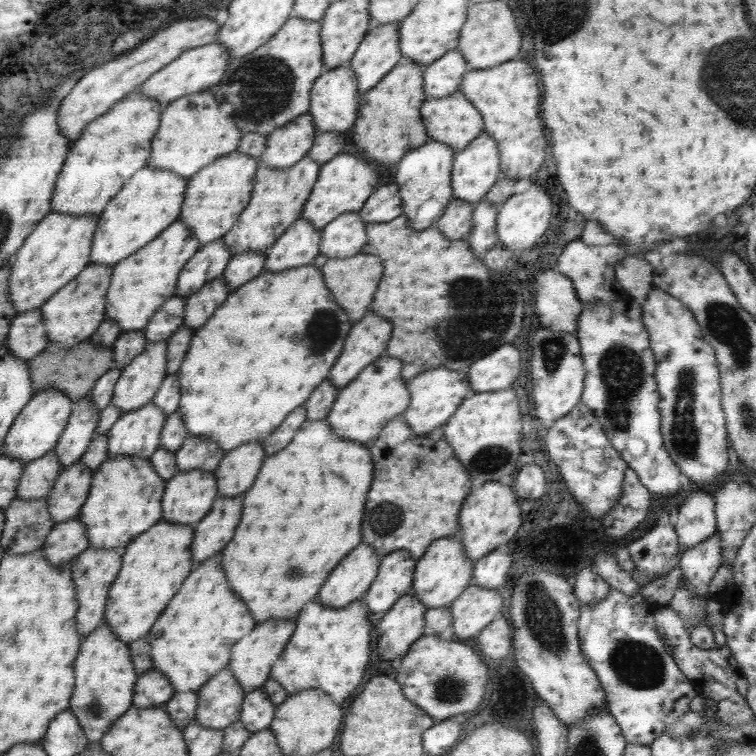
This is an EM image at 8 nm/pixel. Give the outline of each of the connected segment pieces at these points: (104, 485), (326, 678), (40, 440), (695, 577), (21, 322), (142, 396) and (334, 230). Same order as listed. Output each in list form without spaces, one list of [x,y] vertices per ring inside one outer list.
[[[106,458],[98,470],[92,472],[90,490],[86,502],[82,504],[79,522],[84,526],[87,542],[92,549],[123,550],[134,538],[146,533],[162,518],[162,495],[165,482],[154,472],[150,460],[144,458]]]
[[[317,600],[302,606],[294,619],[296,628],[286,643],[282,655],[271,668],[274,678],[287,696],[302,690],[322,690],[334,704],[348,700],[360,686],[370,656],[370,621],[360,600],[350,602],[344,608],[328,608]]]
[[[46,388],[33,393],[30,402],[20,410],[8,430],[4,441],[4,454],[10,456],[10,460],[18,460],[25,465],[36,458],[42,458],[42,454],[48,454],[55,450],[62,431],[64,430],[74,402],[58,388]]]
[[[718,533],[699,544],[689,547],[679,560],[682,569],[682,580],[686,581],[689,590],[701,600],[710,596],[707,589],[718,568],[722,565],[722,542]]]
[[[40,309],[20,312],[11,320],[5,348],[16,358],[29,361],[38,356],[48,343]]]
[[[147,342],[146,348],[122,369],[113,390],[112,404],[121,414],[152,402],[166,378],[167,342]]]
[[[356,212],[338,215],[320,232],[320,254],[328,260],[344,260],[362,252],[366,245],[365,224]]]

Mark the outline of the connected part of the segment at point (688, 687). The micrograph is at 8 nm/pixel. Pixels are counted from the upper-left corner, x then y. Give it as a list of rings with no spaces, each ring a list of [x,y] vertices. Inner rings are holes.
[[[609,588],[608,595],[601,602],[580,606],[578,615],[578,640],[587,666],[598,677],[604,692],[606,704],[614,715],[616,723],[622,729],[627,743],[650,746],[650,743],[664,731],[670,731],[672,725],[688,711],[690,702],[698,692],[675,664],[672,656],[666,652],[653,618],[654,605],[647,602],[641,594],[627,596],[620,590]]]

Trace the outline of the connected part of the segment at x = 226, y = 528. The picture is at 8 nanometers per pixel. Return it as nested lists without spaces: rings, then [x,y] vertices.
[[[218,495],[208,514],[193,530],[190,545],[192,561],[200,564],[219,554],[232,538],[238,520],[240,520],[240,500]]]

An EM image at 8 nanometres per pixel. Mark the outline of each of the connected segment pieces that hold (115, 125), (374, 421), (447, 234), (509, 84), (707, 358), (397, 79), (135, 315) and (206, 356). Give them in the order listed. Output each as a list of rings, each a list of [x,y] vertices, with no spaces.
[[[141,92],[110,106],[110,110],[89,122],[74,143],[70,143],[60,175],[52,193],[52,211],[70,216],[100,216],[112,197],[130,180],[130,177],[144,168],[150,157],[150,146],[160,124],[162,106],[145,98]]]
[[[382,356],[374,360],[358,374],[357,378],[339,389],[337,398],[326,417],[332,432],[340,438],[354,440],[360,444],[375,441],[386,423],[401,415],[410,403],[410,392],[401,378],[402,362],[392,356]]]
[[[452,198],[444,214],[435,222],[433,227],[438,230],[448,240],[469,239],[472,228],[472,215],[474,204]]]
[[[518,58],[492,69],[470,69],[463,75],[459,91],[480,114],[484,124],[483,132],[496,140],[500,152],[500,172],[514,181],[530,178],[534,172],[538,172],[544,162],[548,142],[540,118],[538,78],[530,64]]]
[[[653,289],[646,295],[641,308],[643,324],[648,332],[650,346],[656,359],[655,379],[660,398],[662,398],[658,402],[658,408],[664,447],[670,458],[674,459],[674,463],[680,468],[680,472],[684,473],[692,484],[702,487],[712,484],[714,480],[720,482],[727,474],[729,436],[722,410],[720,370],[716,361],[716,351],[704,339],[692,311],[674,295]]]
[[[408,61],[400,62],[374,89],[361,96],[358,117],[352,128],[354,137],[350,136],[350,140],[354,140],[353,146],[364,152],[372,162],[377,160],[378,166],[384,166],[381,173],[385,180],[389,179],[390,168],[398,164],[404,154],[430,141],[421,116],[421,106],[426,101],[422,70]]]
[[[176,220],[152,242],[148,242],[128,258],[122,258],[112,268],[111,283],[106,293],[105,316],[114,320],[114,324],[120,326],[122,333],[143,330],[154,316],[154,312],[168,298],[175,296],[178,275],[198,248],[198,240],[186,231],[180,220]]]
[[[313,264],[306,266],[298,266],[296,268],[288,268],[282,272],[260,272],[256,278],[246,281],[238,290],[230,292],[230,296],[226,298],[226,302],[210,316],[210,320],[196,330],[196,334],[192,335],[190,346],[186,351],[185,359],[180,365],[176,376],[180,382],[180,404],[178,414],[188,430],[188,434],[196,436],[196,438],[208,438],[212,442],[216,442],[223,452],[230,452],[246,442],[262,442],[268,438],[282,422],[284,418],[290,414],[298,406],[303,406],[306,399],[314,392],[314,389],[325,379],[329,379],[330,369],[336,362],[345,343],[346,337],[352,328],[352,322],[348,320],[348,316],[342,312],[342,308],[338,308],[334,304],[334,296],[330,294],[330,290],[324,286],[324,278],[321,268]]]

